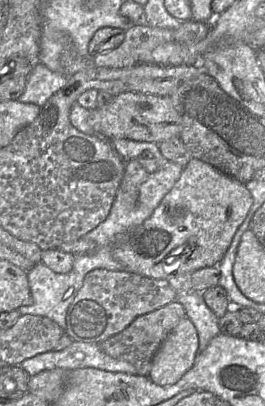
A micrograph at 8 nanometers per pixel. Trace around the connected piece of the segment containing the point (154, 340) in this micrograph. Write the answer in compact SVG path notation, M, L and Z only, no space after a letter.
M173 301L150 313L137 317L120 333L99 343L100 348L114 359L131 363L137 374L148 376L152 368L153 358L169 333L184 319L186 312L177 301Z

